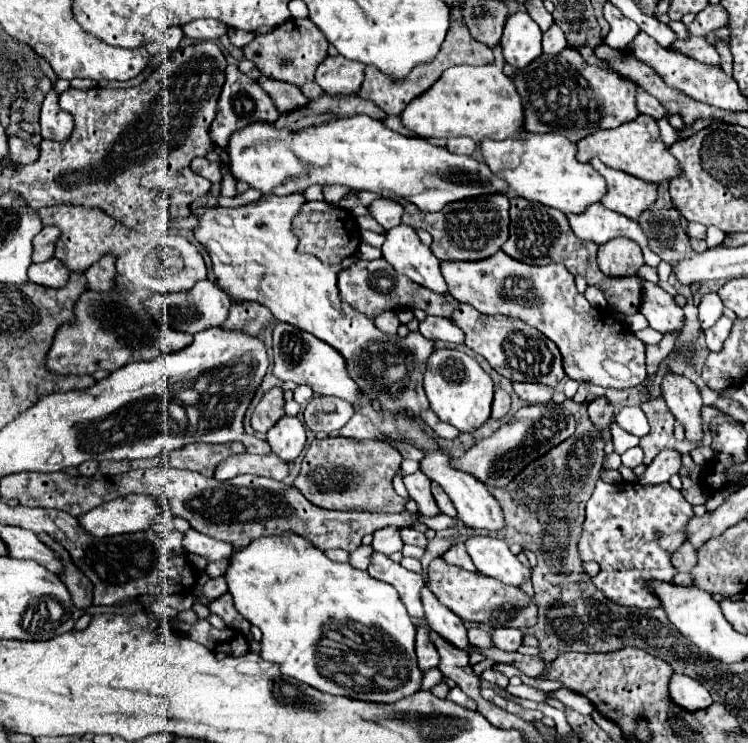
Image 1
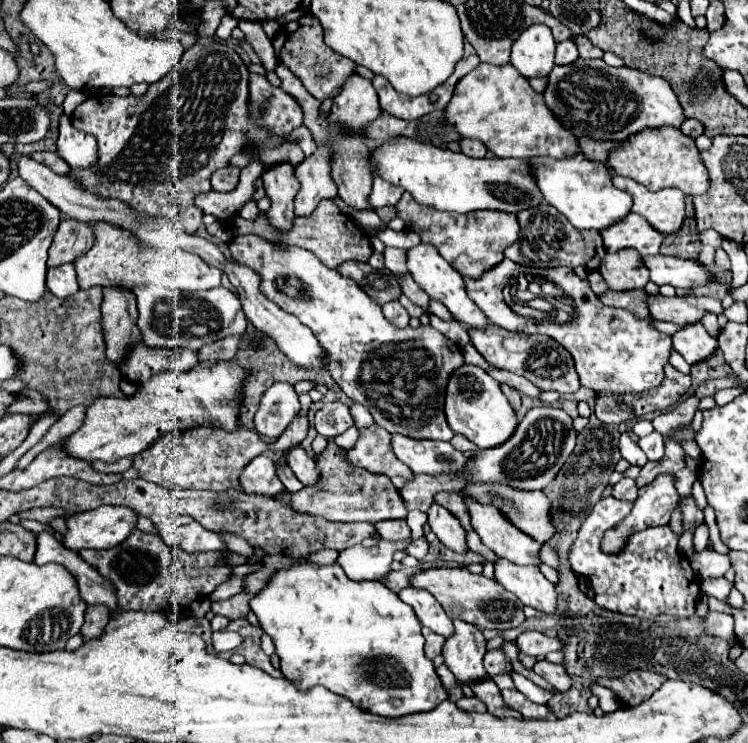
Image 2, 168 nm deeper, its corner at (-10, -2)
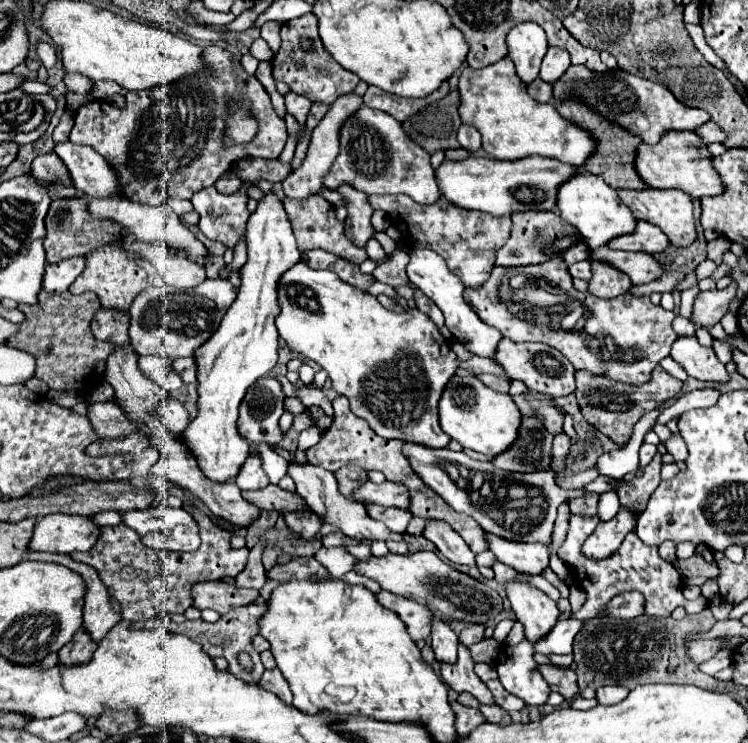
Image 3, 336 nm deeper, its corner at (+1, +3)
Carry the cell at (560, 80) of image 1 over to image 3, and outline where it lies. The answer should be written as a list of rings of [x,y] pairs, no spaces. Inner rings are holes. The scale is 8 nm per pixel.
[[[571,65],[567,73],[553,85],[553,95],[555,97],[569,97],[569,95],[579,97],[589,107],[597,109],[609,121],[643,137],[643,141],[649,145],[655,145],[667,131],[693,131],[697,129],[697,125],[703,125],[711,119],[709,113],[703,113],[701,109],[691,109],[683,105],[681,101],[677,101],[673,93],[665,89],[665,85],[647,81],[643,77],[635,77],[621,69],[617,69],[617,73],[597,75],[597,73],[591,73],[583,65]]]

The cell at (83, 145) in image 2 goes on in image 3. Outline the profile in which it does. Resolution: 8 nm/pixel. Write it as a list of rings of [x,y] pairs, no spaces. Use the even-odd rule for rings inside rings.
[[[59,143],[55,145],[55,153],[67,165],[75,187],[87,195],[97,199],[123,195],[117,173],[97,151],[85,145],[75,143]]]

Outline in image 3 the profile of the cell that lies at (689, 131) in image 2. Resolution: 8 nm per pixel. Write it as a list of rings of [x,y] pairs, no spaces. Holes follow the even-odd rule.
[[[713,121],[701,125],[695,133],[697,133],[707,145],[711,145],[711,143],[725,143],[725,139],[727,139],[727,133],[725,133],[717,123],[713,123]]]

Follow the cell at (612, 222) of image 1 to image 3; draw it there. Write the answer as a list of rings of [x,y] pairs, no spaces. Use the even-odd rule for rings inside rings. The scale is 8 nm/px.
[[[639,221],[637,229],[633,235],[623,235],[617,237],[609,243],[611,249],[621,249],[621,251],[643,251],[649,255],[663,253],[669,247],[669,239],[661,229],[647,221]]]

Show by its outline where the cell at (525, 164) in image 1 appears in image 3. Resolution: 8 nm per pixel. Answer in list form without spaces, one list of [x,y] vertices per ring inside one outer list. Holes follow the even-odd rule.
[[[579,173],[559,187],[557,209],[561,211],[561,217],[569,225],[579,229],[579,235],[591,249],[607,245],[613,237],[633,233],[637,225],[637,219],[633,217],[629,207],[621,203],[621,199],[617,197],[617,191],[611,189],[605,181],[601,181],[601,177],[591,173]]]

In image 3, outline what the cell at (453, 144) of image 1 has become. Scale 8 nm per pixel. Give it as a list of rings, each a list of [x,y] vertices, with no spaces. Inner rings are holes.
[[[461,125],[457,137],[459,137],[461,147],[467,149],[467,151],[471,151],[471,153],[477,151],[477,149],[481,149],[481,135],[479,135],[479,131],[473,125]]]

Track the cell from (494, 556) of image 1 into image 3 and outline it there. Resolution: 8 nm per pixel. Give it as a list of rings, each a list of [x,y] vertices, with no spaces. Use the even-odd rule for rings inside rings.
[[[507,583],[507,599],[511,601],[517,621],[525,629],[525,639],[531,643],[543,639],[561,615],[555,601],[527,583]]]

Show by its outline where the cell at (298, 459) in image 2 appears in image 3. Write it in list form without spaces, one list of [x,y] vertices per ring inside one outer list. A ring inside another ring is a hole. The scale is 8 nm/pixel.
[[[291,463],[289,469],[287,469],[287,473],[295,481],[299,497],[311,507],[311,511],[315,515],[319,515],[319,519],[323,523],[337,527],[345,537],[351,537],[351,539],[367,539],[367,541],[375,541],[375,539],[381,539],[381,541],[404,540],[404,534],[385,529],[385,525],[381,525],[381,521],[373,521],[367,515],[365,505],[361,505],[357,501],[351,501],[347,497],[341,497],[333,473],[329,473],[325,469],[319,469],[319,467],[313,467],[313,465],[297,465],[297,463]]]

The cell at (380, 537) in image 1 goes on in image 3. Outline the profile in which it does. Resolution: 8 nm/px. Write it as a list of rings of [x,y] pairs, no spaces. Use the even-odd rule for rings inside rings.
[[[367,505],[369,517],[385,523],[391,531],[395,533],[405,533],[409,519],[413,517],[407,509],[397,509],[397,507],[381,507],[381,505]]]

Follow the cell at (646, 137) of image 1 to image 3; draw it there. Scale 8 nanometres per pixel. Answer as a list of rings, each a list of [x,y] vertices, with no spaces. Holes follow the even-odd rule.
[[[669,131],[657,145],[641,143],[637,149],[635,167],[639,177],[655,189],[681,189],[691,197],[715,197],[723,191],[721,177],[711,165],[707,145],[693,131]]]

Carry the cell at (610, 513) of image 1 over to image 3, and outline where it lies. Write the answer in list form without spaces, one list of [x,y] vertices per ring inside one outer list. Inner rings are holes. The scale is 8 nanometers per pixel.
[[[571,515],[571,521],[569,521],[569,531],[567,531],[567,537],[563,541],[563,545],[559,547],[557,555],[559,559],[567,565],[567,569],[577,577],[579,585],[587,591],[587,601],[585,605],[579,609],[579,611],[572,612],[569,617],[573,619],[591,619],[595,617],[601,607],[607,605],[607,601],[623,591],[641,591],[645,595],[645,615],[653,615],[653,617],[669,617],[673,613],[673,609],[677,607],[685,607],[687,609],[687,615],[695,615],[703,611],[708,606],[708,600],[701,596],[694,601],[687,601],[683,597],[683,581],[681,581],[681,575],[677,573],[677,569],[663,561],[657,553],[657,547],[647,547],[639,537],[637,533],[629,533],[621,547],[609,555],[607,559],[601,559],[601,561],[589,561],[581,555],[581,545],[583,541],[593,533],[593,527],[597,527],[599,523],[599,517],[581,517],[581,515]]]

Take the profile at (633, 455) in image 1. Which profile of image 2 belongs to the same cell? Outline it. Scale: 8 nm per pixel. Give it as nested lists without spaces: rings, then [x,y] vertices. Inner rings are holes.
[[[654,430],[652,434],[640,438],[640,448],[644,450],[644,454],[648,456],[648,460],[660,460],[664,456],[664,442],[662,436]]]

